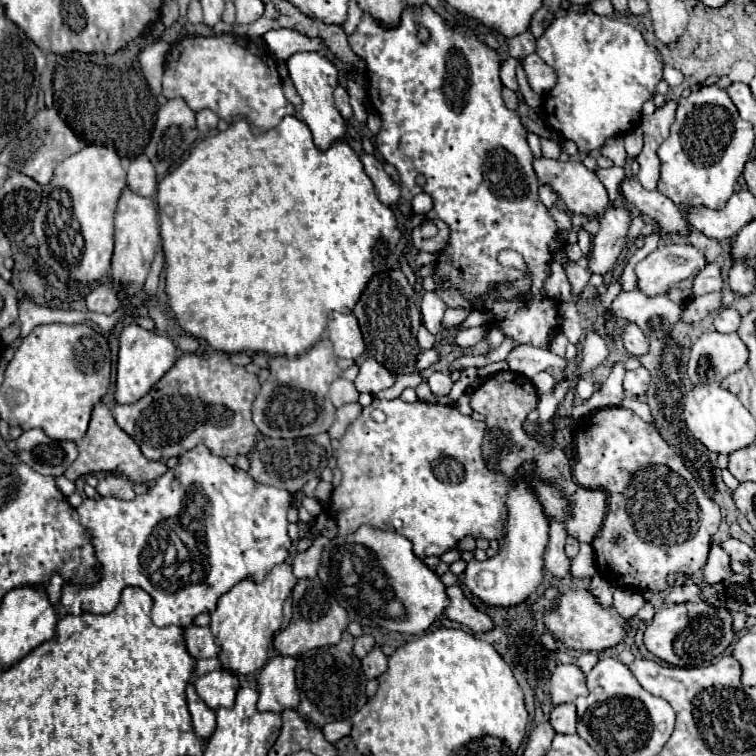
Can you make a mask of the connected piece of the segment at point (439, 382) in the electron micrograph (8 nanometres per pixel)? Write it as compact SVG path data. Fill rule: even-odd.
M432 373L432 375L428 377L428 385L430 385L432 393L440 397L440 395L446 395L446 393L450 391L452 379L450 379L448 375L444 375L444 373Z

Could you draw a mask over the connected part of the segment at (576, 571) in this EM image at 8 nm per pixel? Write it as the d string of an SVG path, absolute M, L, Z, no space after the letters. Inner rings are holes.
M580 543L580 553L572 559L570 573L578 579L592 577L596 573L596 563L594 563L594 549L588 543Z

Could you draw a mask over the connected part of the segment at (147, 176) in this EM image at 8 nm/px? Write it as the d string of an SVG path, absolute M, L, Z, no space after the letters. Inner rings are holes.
M138 155L128 165L128 187L142 197L152 197L158 187L154 165L146 155Z

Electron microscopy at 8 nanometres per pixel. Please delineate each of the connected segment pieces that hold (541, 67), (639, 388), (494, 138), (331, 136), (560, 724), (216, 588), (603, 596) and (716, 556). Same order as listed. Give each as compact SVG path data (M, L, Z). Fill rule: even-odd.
M530 53L524 57L524 71L526 71L530 87L540 95L548 93L556 83L554 69L550 69L536 53Z
M638 367L634 371L626 371L626 377L624 377L624 389L626 393L632 393L632 395L644 395L646 389L650 385L650 373L646 373L644 367Z
M428 3L406 7L400 15L400 23L394 27L384 27L370 13L364 13L356 31L348 37L348 43L350 49L366 61L366 93L382 119L382 129L376 135L376 149L400 175L402 205L408 205L418 193L428 193L434 207L426 217L442 219L452 229L450 243L438 253L434 275L436 283L440 283L440 277L448 277L452 281L452 289L442 291L436 287L438 295L448 307L472 309L474 303L478 303L478 295L482 295L492 283L522 277L520 269L502 267L498 263L500 251L518 251L524 257L526 267L532 271L532 295L510 303L488 301L484 309L494 315L494 321L504 329L506 337L514 337L516 345L528 343L534 347L546 347L546 337L562 325L562 319L556 305L546 297L542 281L546 279L548 265L554 261L554 255L564 247L564 243L558 239L554 219L538 199L540 183L532 167L534 157L526 141L526 129L522 127L518 113L504 105L500 81L502 59L498 51L480 41L476 29L446 21ZM418 25L428 27L428 43L420 43L416 39Z
M294 53L292 57L286 59L286 65L288 65L288 71L290 71L292 83L298 91L298 95L304 101L300 117L310 127L316 147L328 149L332 145L332 141L342 139L344 133L346 133L344 119L338 113L338 109L334 107L334 97L332 97L332 91L338 85L338 71L336 71L334 63L320 53Z
M562 703L552 709L550 723L556 733L576 733L576 705Z
M198 445L180 455L180 463L174 469L168 469L154 481L148 493L136 495L132 501L114 497L100 497L98 501L84 499L76 511L94 547L94 573L98 573L98 579L94 583L64 583L60 597L64 613L106 615L118 605L120 591L134 585L154 599L154 625L178 625L186 629L200 613L212 613L218 597L230 591L238 581L244 577L262 581L274 565L286 561L292 545L286 519L290 503L292 493L254 481L246 471L228 465L222 457L214 457L206 445Z
M599 574L591 578L590 591L604 605L608 607L613 604L613 594L616 587L603 579Z
M712 545L710 555L708 555L708 563L704 567L704 579L706 579L706 583L714 585L718 581L724 581L730 575L732 575L732 569L730 569L730 557L728 557L728 553L724 553L720 545Z

